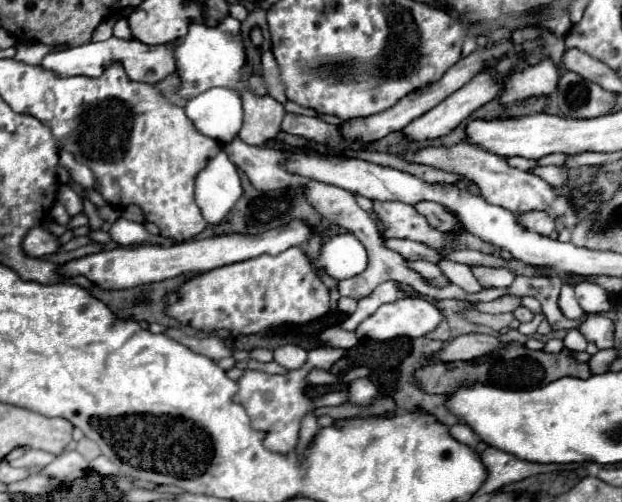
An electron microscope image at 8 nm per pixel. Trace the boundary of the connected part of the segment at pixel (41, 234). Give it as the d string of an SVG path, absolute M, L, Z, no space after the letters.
M41 225L33 227L23 241L23 249L29 257L45 257L45 255L55 253L59 247L61 247L59 239Z

